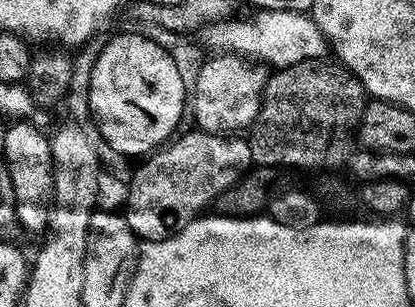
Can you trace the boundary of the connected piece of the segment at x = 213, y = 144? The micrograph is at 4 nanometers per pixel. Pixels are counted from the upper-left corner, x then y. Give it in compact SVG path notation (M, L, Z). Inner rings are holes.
M197 128L188 134L178 134L173 141L151 153L143 162L146 163L135 172L134 179L129 179L124 217L134 235L148 242L170 238L183 230L189 222L205 211L202 210L205 206L207 209L222 192L236 185L252 166L250 143L245 137L209 134Z

